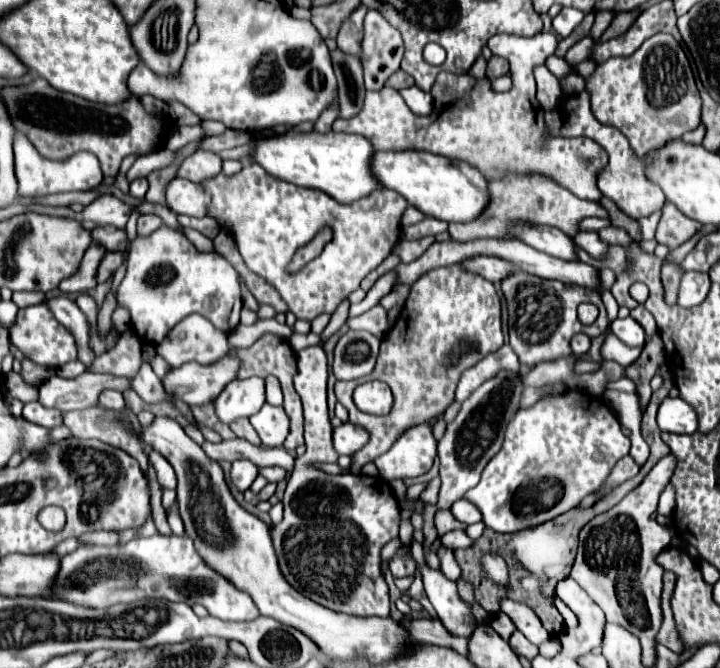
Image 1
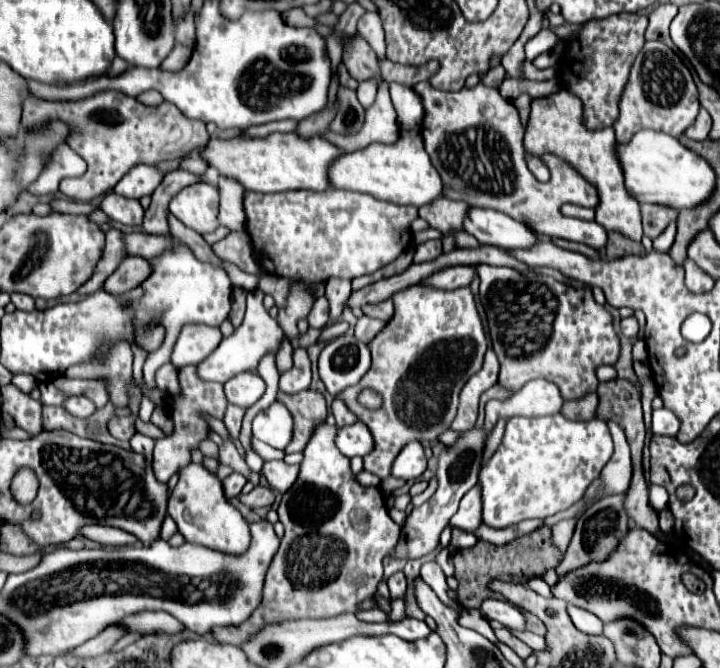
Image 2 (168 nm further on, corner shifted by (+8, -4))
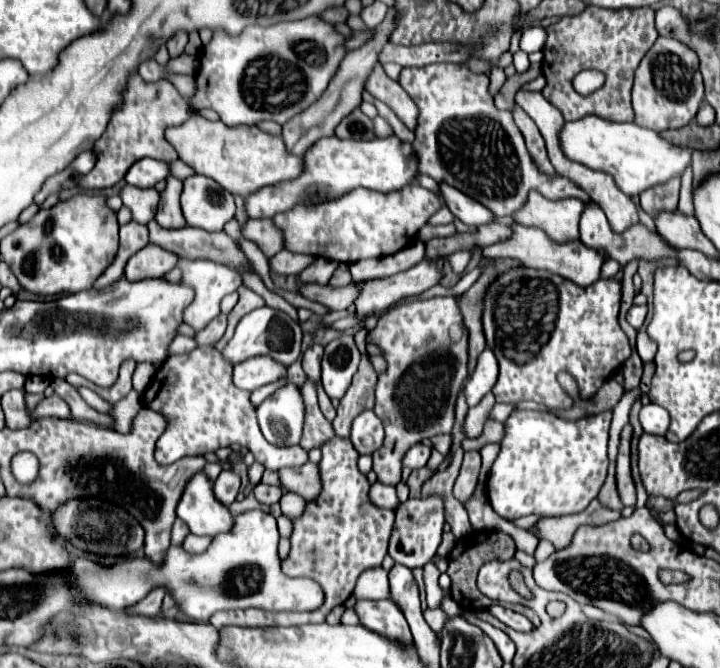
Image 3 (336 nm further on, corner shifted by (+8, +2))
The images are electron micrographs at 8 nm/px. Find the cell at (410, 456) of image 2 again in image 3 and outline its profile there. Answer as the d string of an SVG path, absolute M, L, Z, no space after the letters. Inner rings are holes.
M416 443L404 455L402 465L408 467L408 469L420 469L420 467L424 467L428 463L428 457L430 457L430 447L424 445L424 443Z

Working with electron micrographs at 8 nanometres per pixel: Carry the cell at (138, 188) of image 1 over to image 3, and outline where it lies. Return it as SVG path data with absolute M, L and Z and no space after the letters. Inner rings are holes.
M142 159L130 167L126 173L126 183L134 187L154 187L158 181L164 181L170 175L170 167L164 161Z

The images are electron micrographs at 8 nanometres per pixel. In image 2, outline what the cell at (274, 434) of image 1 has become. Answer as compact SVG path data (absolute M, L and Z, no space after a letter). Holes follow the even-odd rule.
M274 401L268 409L260 411L252 421L252 435L274 449L286 449L292 441L292 431L294 419L288 407L280 401Z

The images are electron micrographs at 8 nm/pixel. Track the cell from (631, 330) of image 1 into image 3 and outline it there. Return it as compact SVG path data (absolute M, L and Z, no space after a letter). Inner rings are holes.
M632 305L632 309L628 311L628 323L634 327L634 329L640 329L644 319L646 319L646 313L648 313L648 307L646 305Z

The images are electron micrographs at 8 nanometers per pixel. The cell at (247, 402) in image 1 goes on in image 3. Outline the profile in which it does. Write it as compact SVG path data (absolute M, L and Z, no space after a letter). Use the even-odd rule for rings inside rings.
M268 355L246 359L238 365L234 365L234 385L244 391L254 391L262 385L274 383L286 375L286 367Z

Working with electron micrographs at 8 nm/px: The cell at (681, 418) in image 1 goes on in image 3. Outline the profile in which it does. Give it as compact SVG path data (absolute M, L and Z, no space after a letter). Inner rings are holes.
M656 403L644 405L640 411L640 423L646 433L654 435L664 435L670 427L670 415L664 407L658 407Z

